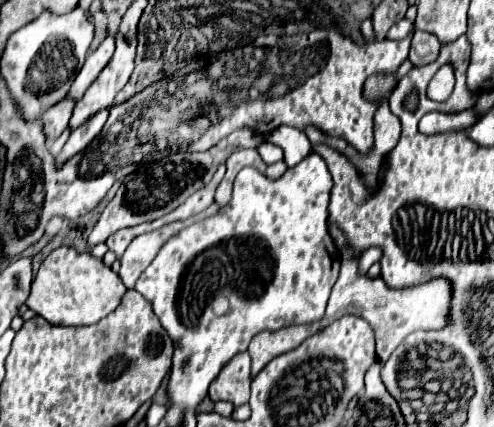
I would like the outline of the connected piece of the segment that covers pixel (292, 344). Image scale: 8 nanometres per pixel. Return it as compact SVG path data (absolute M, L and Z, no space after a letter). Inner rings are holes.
M320 323L292 325L292 327L284 327L280 331L258 333L248 347L248 353L252 357L252 375L256 375L274 357L296 349L304 339L308 339L316 331L320 331Z

